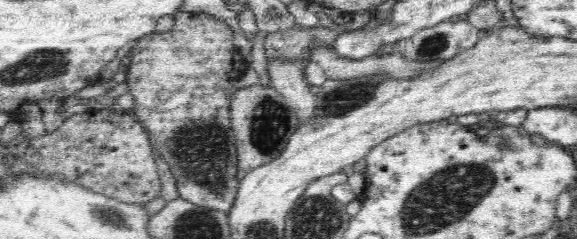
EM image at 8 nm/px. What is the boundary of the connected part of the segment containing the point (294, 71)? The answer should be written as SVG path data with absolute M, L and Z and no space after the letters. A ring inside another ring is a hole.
M279 58L268 62L267 71L271 87L285 98L301 122L314 118L316 95L309 91L302 62Z

